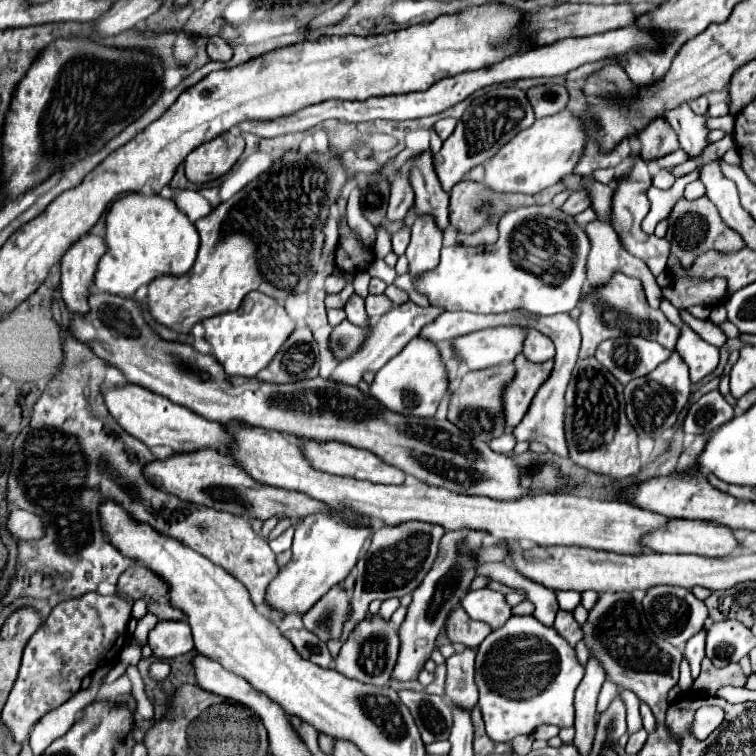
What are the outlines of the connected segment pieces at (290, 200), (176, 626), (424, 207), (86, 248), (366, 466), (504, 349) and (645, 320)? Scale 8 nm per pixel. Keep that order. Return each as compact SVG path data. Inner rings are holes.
M288 152L278 164L274 164L266 174L246 184L230 200L222 202L212 214L196 222L200 234L200 250L192 270L184 276L160 276L148 284L148 310L152 318L180 334L190 334L192 326L222 314L238 310L244 296L252 290L260 290L278 302L292 294L298 278L306 272L308 254L322 244L322 224L326 210L340 196L342 184L346 182L346 172L340 158L326 160L320 154L300 156L300 152Z
M186 620L158 622L148 636L148 644L158 658L176 658L188 654L194 648L194 640Z
M430 150L420 154L410 162L412 174L410 184L416 192L416 204L414 210L418 216L432 216L436 220L436 226L442 228L442 232L450 226L448 224L448 200L450 196L440 188L440 182L436 178L436 172L432 168L432 154Z
M86 234L62 256L60 296L70 314L88 312L90 288L94 284L94 274L104 252L104 240L94 234Z
M292 438L292 440L296 444L302 444L308 460L312 460L312 464L316 468L322 468L324 472L330 472L336 476L350 476L356 480L368 480L374 484L404 484L404 472L400 472L390 464L384 464L372 452L350 448L348 444L340 444L340 442L314 442L314 440L300 440L300 438Z
M518 326L486 328L456 338L454 350L470 366L470 370L490 368L504 362L514 362L522 352L526 332Z
M620 272L612 276L610 284L590 292L588 300L580 302L580 308L582 308L582 314L578 318L578 326L582 332L582 348L580 348L578 358L594 356L602 340L618 338L618 336L642 336L642 338L662 344L668 350L674 350L680 338L680 328L670 324L670 320L660 310L654 310L648 306L640 280L624 276Z

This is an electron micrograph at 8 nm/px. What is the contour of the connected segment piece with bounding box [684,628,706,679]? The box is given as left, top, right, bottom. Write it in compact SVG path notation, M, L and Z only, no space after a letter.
M706 628L700 630L696 636L692 636L692 638L686 642L684 656L686 656L688 662L690 662L693 679L696 679L700 674L700 660L704 658L704 642L706 642Z

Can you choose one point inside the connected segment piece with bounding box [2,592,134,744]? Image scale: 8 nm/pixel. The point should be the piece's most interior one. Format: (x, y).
(82, 634)

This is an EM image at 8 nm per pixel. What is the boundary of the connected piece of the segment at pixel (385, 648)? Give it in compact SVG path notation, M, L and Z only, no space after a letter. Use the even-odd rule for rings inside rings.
M374 614L372 618L364 618L362 624L356 624L356 628L350 632L348 640L342 644L340 654L336 658L336 670L364 684L384 686L392 676L392 668L398 660L398 652L400 652L398 630L392 630L388 622L380 618L380 614Z

